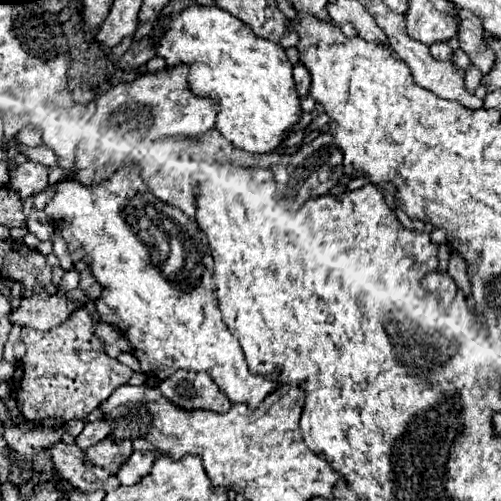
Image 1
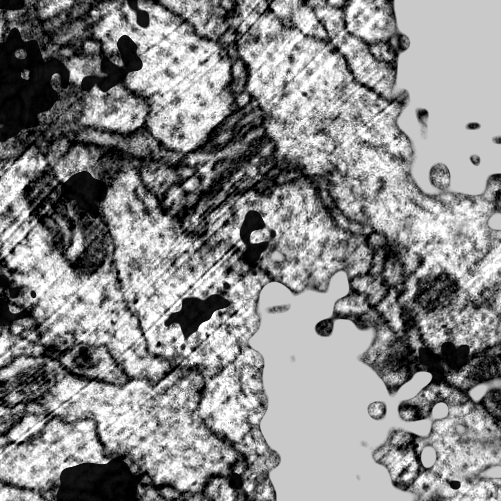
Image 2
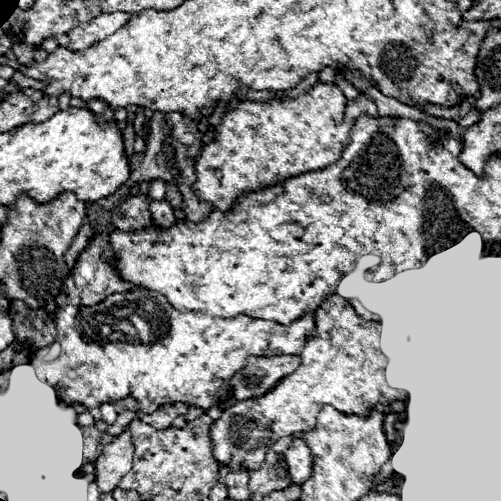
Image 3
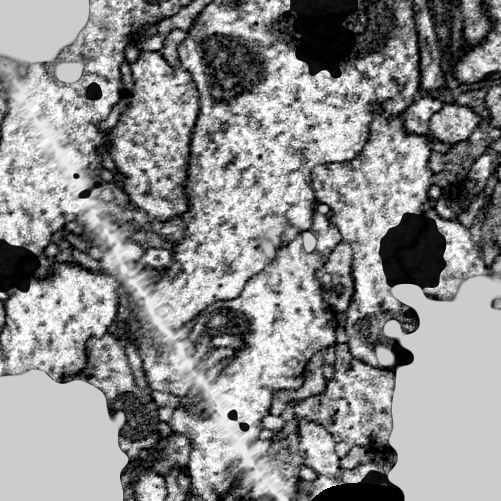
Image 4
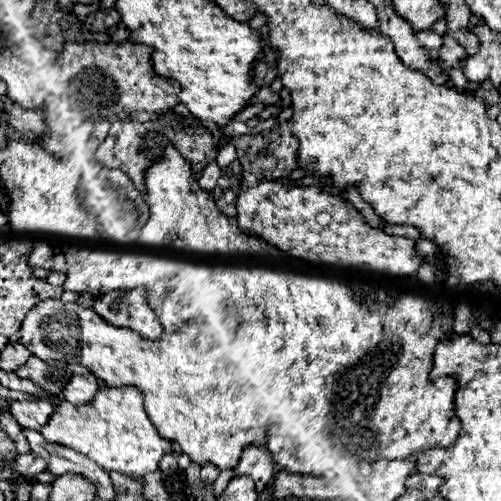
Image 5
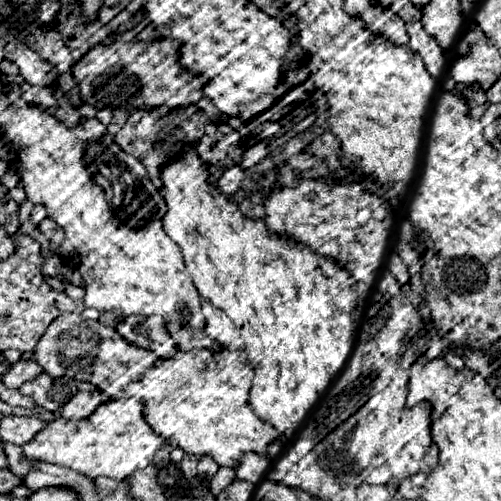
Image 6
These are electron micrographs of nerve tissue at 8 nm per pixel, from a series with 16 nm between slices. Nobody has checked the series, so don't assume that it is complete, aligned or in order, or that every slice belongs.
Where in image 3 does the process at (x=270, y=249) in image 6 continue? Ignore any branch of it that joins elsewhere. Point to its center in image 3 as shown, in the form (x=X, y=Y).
(x=398, y=226)

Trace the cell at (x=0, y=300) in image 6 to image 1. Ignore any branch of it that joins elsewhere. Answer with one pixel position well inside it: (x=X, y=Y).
(x=67, y=372)

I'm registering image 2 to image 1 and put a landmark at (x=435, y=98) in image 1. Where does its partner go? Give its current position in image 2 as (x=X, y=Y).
(x=377, y=97)

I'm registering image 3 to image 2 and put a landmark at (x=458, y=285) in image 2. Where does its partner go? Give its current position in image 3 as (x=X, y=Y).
(x=403, y=41)

